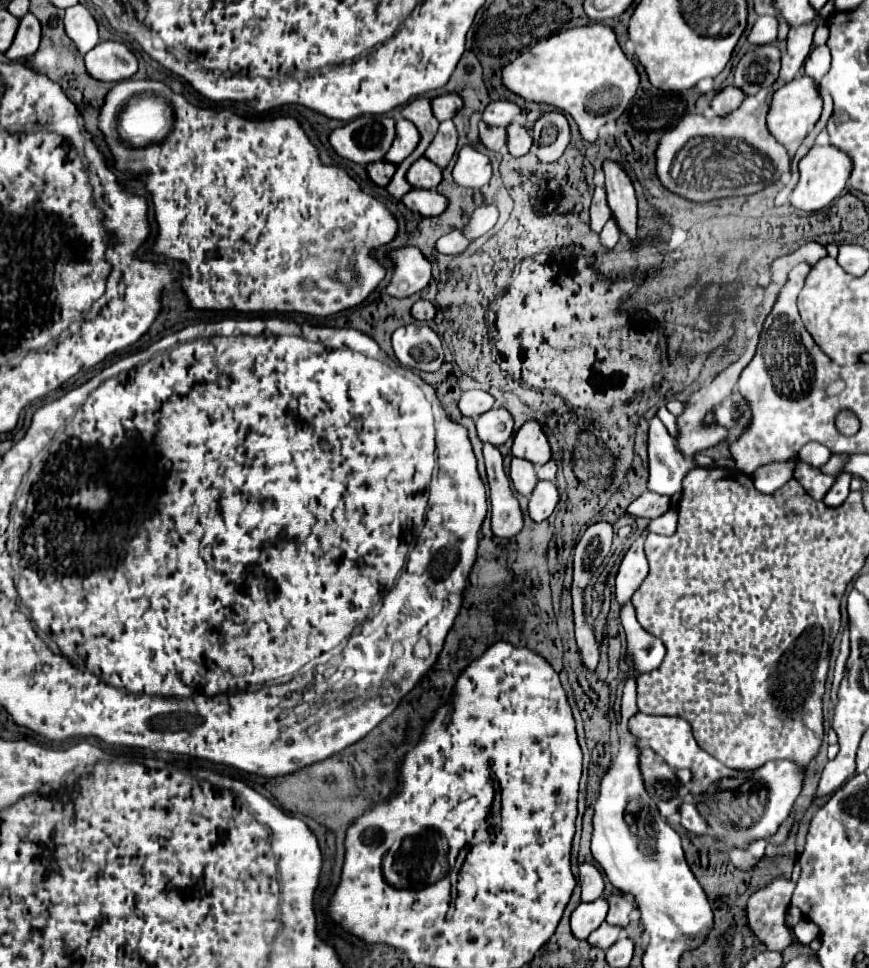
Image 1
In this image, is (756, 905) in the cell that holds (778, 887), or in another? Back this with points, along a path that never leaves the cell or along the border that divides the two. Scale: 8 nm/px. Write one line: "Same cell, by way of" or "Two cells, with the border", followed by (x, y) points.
Same cell, by way of (766, 896)

